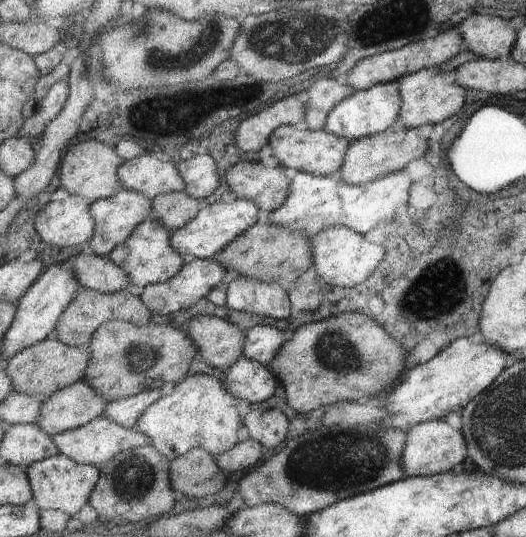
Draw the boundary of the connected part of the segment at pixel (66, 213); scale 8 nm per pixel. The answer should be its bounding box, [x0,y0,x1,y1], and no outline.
[34,194,96,247]

